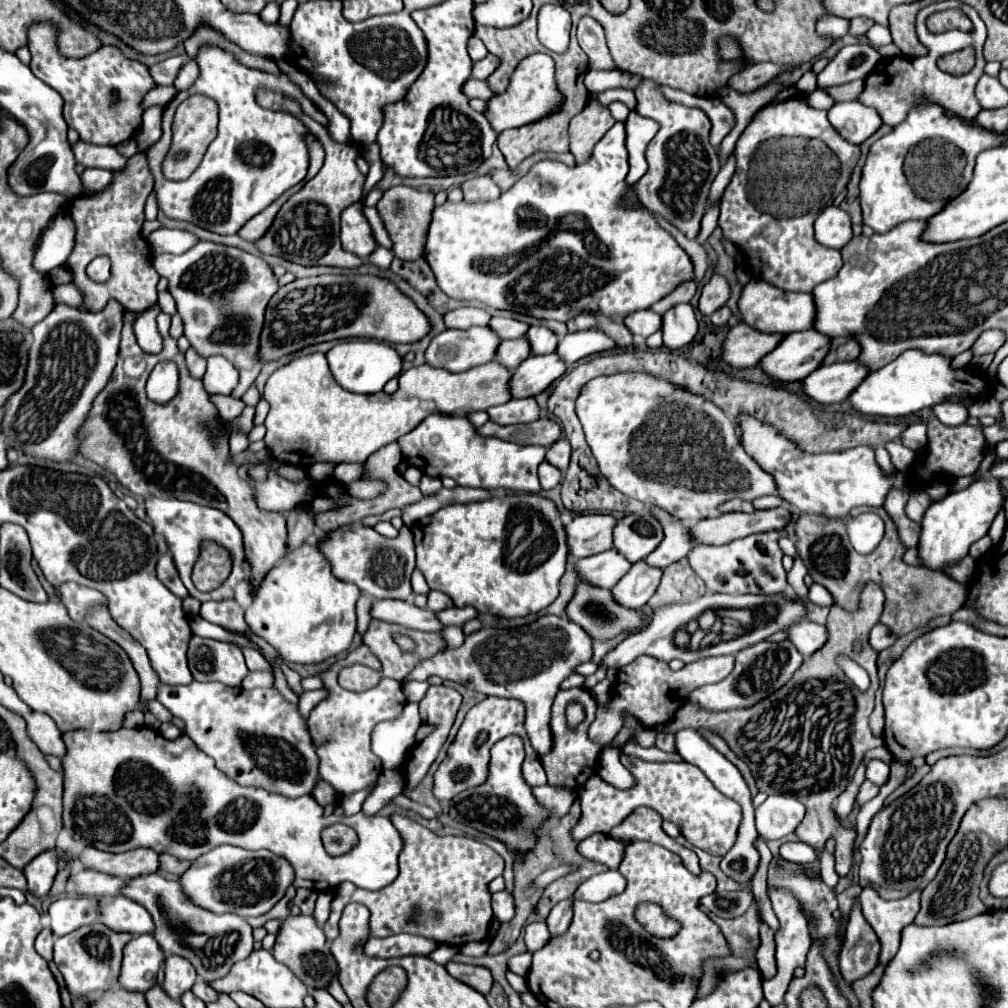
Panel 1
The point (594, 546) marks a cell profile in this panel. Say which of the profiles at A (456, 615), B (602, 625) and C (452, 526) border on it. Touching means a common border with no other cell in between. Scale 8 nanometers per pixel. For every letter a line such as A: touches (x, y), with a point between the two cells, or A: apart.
A: apart
B: apart
C: touches (566, 540)

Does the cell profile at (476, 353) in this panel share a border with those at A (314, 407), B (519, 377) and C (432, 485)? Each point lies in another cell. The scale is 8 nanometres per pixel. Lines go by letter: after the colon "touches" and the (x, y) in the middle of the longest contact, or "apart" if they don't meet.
A: touches (460, 371)
B: apart
C: apart

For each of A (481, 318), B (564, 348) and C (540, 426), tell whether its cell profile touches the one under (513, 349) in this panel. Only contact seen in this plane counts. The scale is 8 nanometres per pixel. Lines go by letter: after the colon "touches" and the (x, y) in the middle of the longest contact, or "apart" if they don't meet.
A: apart
B: apart
C: apart

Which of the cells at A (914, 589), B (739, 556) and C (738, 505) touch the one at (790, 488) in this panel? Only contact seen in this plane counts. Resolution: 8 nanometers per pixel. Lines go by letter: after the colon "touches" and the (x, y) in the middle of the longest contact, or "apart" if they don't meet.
A: touches (819, 514)
B: apart
C: apart

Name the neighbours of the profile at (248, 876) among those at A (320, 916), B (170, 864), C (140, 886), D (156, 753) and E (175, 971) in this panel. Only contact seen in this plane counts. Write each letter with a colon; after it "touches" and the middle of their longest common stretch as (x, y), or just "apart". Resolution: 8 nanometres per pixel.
A: apart
B: touches (188, 869)
C: touches (205, 907)
D: touches (254, 850)
E: apart

